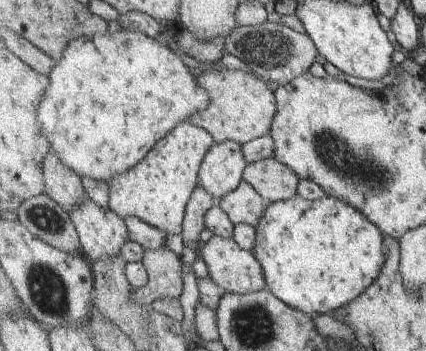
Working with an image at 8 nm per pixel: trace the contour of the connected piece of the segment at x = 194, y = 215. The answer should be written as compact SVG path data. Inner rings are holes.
M202 184L197 186L193 192L193 196L190 197L185 212L181 236L182 242L186 243L197 253L201 246L200 232L205 228L206 213L215 204L217 204L217 201L211 195L211 192Z

